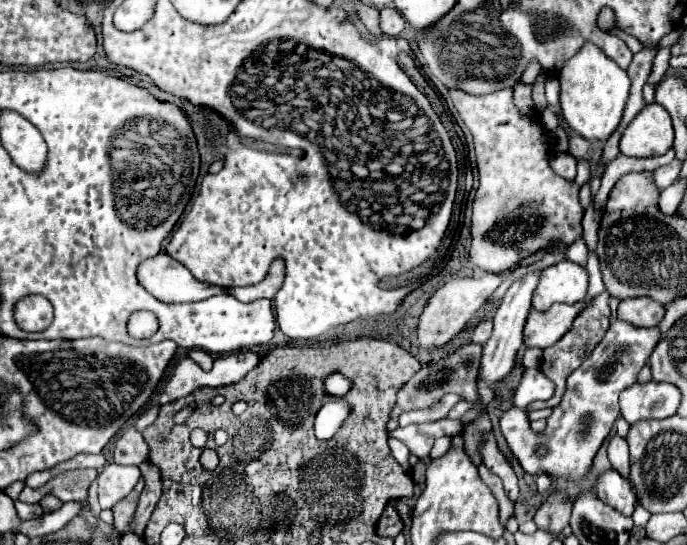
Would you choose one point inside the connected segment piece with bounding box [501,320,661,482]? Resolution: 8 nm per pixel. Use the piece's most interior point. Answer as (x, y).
(575, 431)

